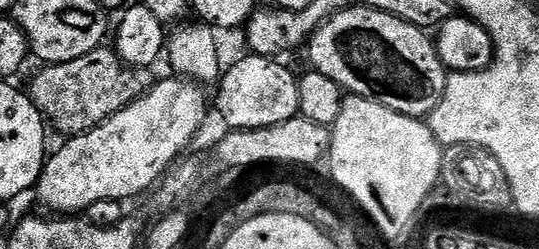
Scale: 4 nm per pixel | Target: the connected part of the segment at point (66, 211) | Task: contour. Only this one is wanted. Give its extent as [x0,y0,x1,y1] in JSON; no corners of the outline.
[36,75,206,215]

